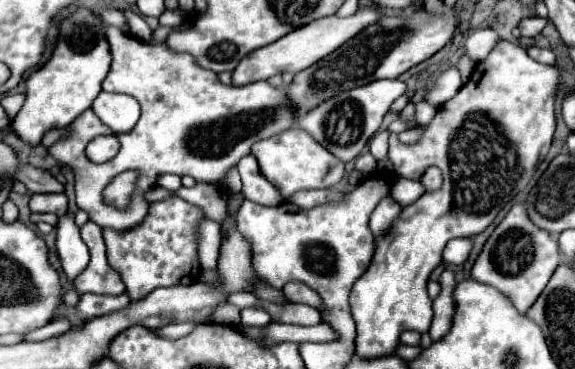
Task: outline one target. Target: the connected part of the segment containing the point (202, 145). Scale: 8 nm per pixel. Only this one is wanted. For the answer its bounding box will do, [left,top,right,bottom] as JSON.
[50,26,296,296]

